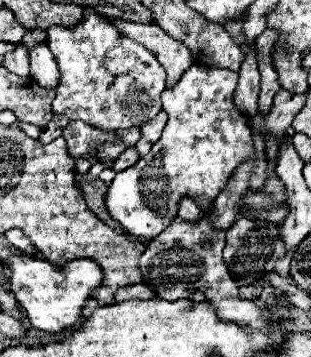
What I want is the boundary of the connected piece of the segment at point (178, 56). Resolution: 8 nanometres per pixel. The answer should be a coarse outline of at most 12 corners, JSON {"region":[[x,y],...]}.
{"region":[[111,19],[121,35],[143,45],[175,85],[193,65],[191,53],[157,23]]}

